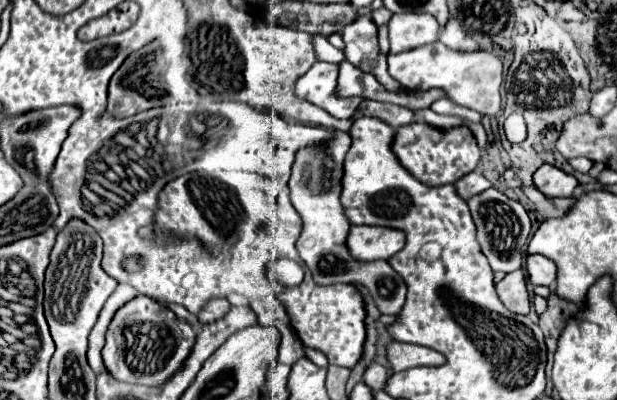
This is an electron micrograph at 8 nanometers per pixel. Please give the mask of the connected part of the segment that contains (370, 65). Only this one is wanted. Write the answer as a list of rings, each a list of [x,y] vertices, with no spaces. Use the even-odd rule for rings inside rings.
[[[361,16],[355,22],[347,24],[341,32],[345,42],[345,58],[361,68],[363,72],[371,72],[389,92],[399,92],[401,86],[387,74],[385,56],[379,56],[377,44],[377,26],[371,22],[369,16]]]

